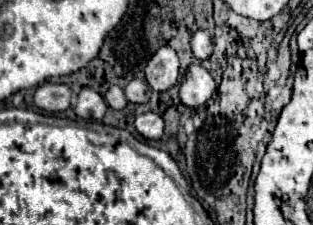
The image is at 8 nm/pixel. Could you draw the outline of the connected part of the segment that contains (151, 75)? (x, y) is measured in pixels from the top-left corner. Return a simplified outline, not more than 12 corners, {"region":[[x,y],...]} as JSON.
{"region":[[162,46],[144,68],[152,90],[164,92],[178,82],[176,50]]}

